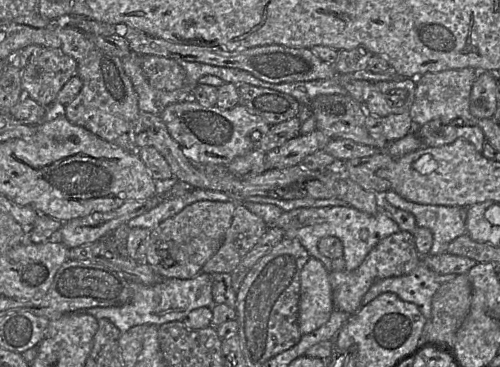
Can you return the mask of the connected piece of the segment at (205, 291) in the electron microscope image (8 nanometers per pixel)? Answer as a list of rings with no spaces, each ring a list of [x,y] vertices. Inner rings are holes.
[[[200,272],[191,279],[163,278],[154,285],[144,285],[130,282],[131,299],[122,306],[95,307],[79,310],[94,316],[105,318],[112,322],[121,333],[136,325],[160,326],[171,321],[182,321],[192,310],[214,305],[212,296],[212,274]]]

